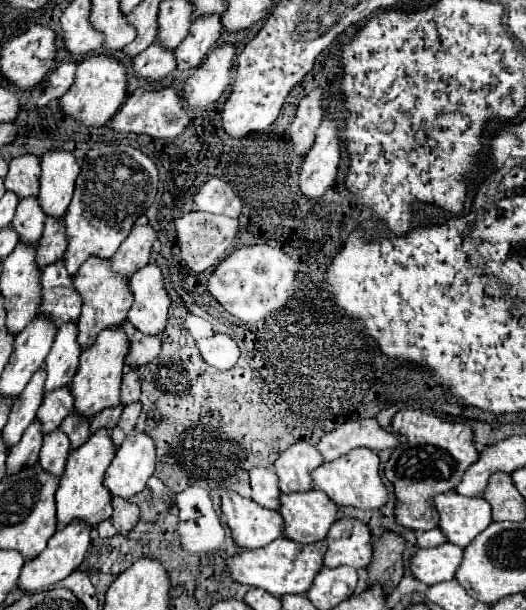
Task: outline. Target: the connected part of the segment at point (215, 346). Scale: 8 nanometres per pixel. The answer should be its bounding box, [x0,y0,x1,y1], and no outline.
[198,334,240,366]

